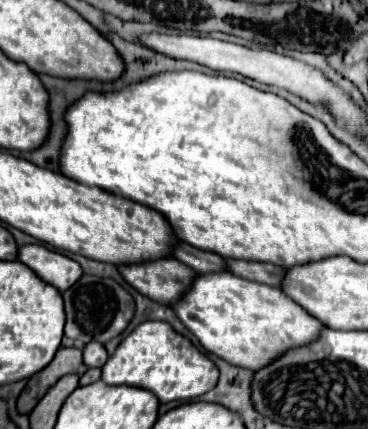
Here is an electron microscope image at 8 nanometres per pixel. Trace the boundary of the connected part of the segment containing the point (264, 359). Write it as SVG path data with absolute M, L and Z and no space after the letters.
M248 260L226 262L232 274L198 274L194 286L174 306L178 318L188 330L192 330L204 350L254 372L256 368L266 368L272 364L276 356L284 356L288 348L300 348L300 344L310 344L316 340L316 336L320 336L324 324L280 290L286 276L280 266Z

